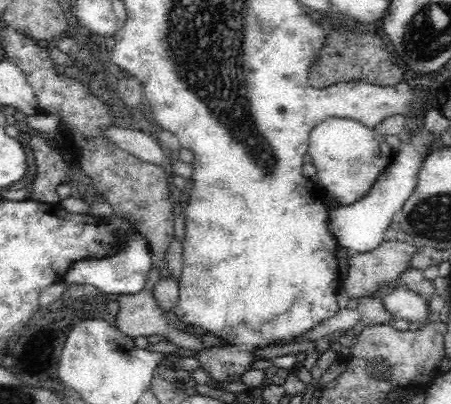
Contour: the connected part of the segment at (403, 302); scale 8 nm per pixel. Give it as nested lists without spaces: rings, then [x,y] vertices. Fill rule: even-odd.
[[[405,286],[389,289],[381,300],[391,315],[397,315],[407,322],[415,323],[424,319],[427,319],[427,323],[431,321],[426,298],[422,298],[418,293]]]

